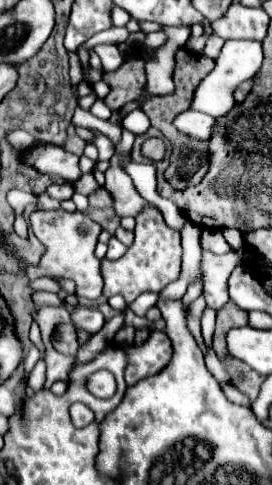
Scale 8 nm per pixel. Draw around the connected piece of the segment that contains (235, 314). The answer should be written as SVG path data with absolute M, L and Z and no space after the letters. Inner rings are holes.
M227 302L217 312L217 328L215 328L215 338L213 338L213 348L219 356L219 360L225 360L229 356L225 336L235 326L247 326L247 312L241 310L235 302Z

